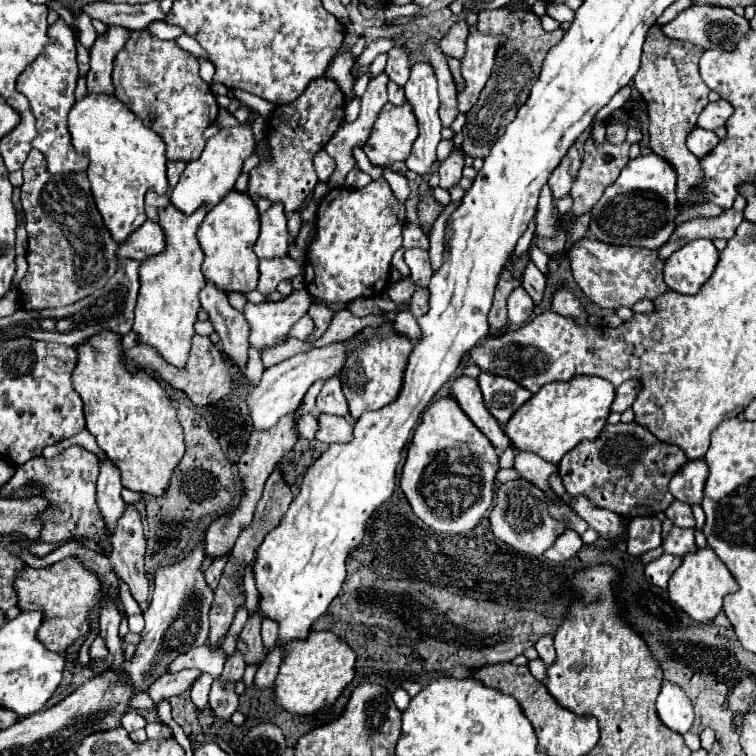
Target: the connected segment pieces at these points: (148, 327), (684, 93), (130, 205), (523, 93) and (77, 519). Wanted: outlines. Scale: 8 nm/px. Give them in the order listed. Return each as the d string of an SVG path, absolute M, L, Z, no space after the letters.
M174 205L162 209L158 223L166 235L166 251L156 257L148 257L140 265L140 291L134 307L132 331L138 335L140 345L154 347L160 357L164 357L164 361L172 363L176 369L184 369L186 365L196 315L200 311L198 293L204 287L204 275L200 271L204 253L198 245L196 231L204 217L206 207L200 207L190 217L176 211Z
M652 25L642 49L640 69L634 77L634 87L648 101L648 119L650 119L650 149L664 157L676 169L676 201L678 205L692 203L692 191L702 185L704 171L700 169L700 159L692 155L686 147L686 137L696 125L700 111L708 105L708 85L698 73L698 59L704 51L686 41L672 41L662 31L660 25Z
M86 95L82 101L78 101L70 115L68 115L68 129L72 133L72 145L78 155L86 153L90 159L90 165L86 169L92 197L96 201L96 207L104 219L106 229L110 231L112 239L120 245L126 241L144 221L144 195L148 191L156 191L158 195L164 195L168 191L168 179L166 179L166 145L152 129L144 127L142 121L114 95Z
M496 9L496 11L482 11L478 13L478 29L484 33L502 33L508 35L508 43L498 51L496 65L492 69L492 75L486 83L486 87L480 93L478 103L466 113L466 125L462 127L462 149L470 157L486 157L490 145L500 139L500 133L504 133L506 125L516 117L516 111L524 101L528 99L528 93L532 85L536 83L536 77L540 75L542 61L552 45L560 41L564 35L564 29L556 29L552 33L546 33L540 27L540 21L536 15L526 13L522 9Z
M72 445L64 449L58 457L54 459L44 459L36 457L32 461L26 461L24 465L16 467L14 477L2 487L2 493L8 497L14 489L20 489L26 483L36 483L42 485L42 497L46 497L52 505L48 511L42 513L42 533L38 541L46 543L58 543L62 539L72 539L72 537L82 537L96 543L100 537L106 537L104 521L100 517L100 509L96 505L96 479L98 479L98 457L90 451L86 451L80 445Z

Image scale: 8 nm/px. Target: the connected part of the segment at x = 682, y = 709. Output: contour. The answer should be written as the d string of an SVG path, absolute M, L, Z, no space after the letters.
M668 681L662 683L662 691L656 699L656 713L668 729L680 735L690 731L692 721L694 721L694 709L692 709L690 699L678 685L668 683Z

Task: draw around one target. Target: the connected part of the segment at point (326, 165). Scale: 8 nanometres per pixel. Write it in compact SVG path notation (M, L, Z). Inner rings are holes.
M324 149L320 153L316 153L316 157L314 157L314 169L316 169L320 181L328 181L328 177L332 175L334 161L332 161L332 157Z

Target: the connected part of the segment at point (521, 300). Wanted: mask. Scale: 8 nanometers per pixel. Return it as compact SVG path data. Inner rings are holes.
M518 287L516 291L510 293L510 297L508 297L508 319L510 319L510 323L522 325L524 321L528 321L532 311L534 311L534 303L522 287Z

